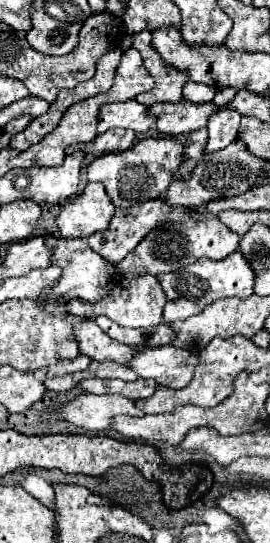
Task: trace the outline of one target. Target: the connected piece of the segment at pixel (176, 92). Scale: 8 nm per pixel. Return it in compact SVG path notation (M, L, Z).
M140 31L138 35L134 35L134 49L140 51L144 67L148 69L148 73L156 81L154 89L140 93L136 97L136 101L142 103L142 105L154 105L154 103L160 103L160 101L178 103L182 99L182 87L188 81L188 75L166 65L166 63L162 63L160 55L150 45L150 39L152 39L150 31Z

